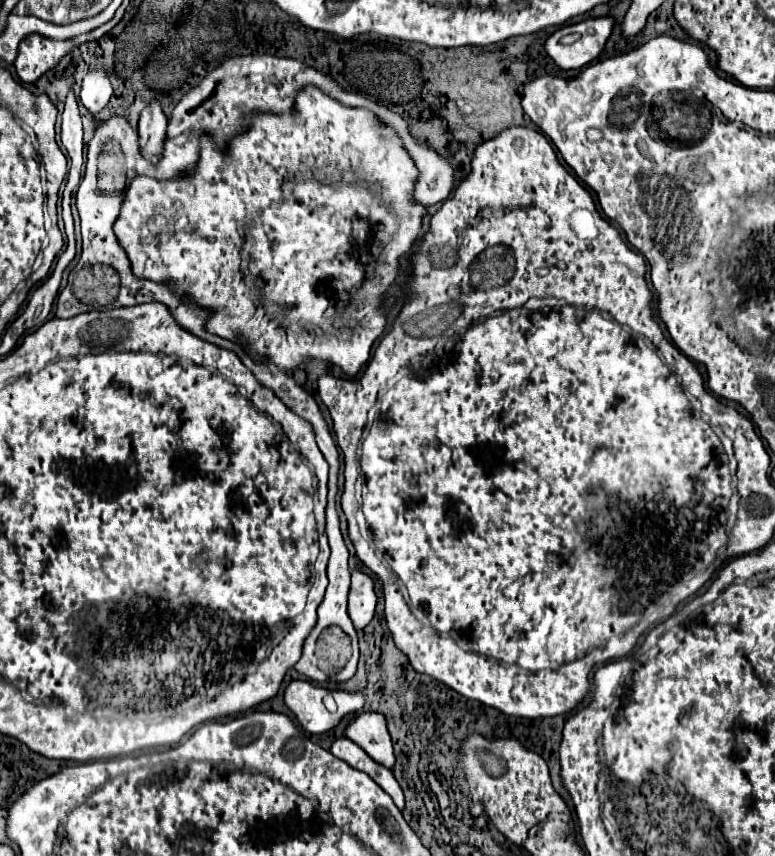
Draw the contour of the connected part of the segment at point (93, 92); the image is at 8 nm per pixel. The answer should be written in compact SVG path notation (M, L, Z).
M93 69L85 79L83 79L83 87L79 93L81 103L87 107L89 113L97 115L107 101L113 95L113 87L109 81L109 73L103 69Z

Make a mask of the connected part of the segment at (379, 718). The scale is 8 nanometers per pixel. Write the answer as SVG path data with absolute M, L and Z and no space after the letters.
M359 713L357 719L347 727L345 735L355 741L373 761L387 769L393 769L393 743L387 731L385 717L381 713Z

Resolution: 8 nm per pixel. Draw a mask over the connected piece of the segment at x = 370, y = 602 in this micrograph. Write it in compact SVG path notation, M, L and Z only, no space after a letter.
M353 571L347 613L357 631L361 631L369 625L369 621L375 615L375 605L377 605L377 597L373 591L373 581L365 573Z

